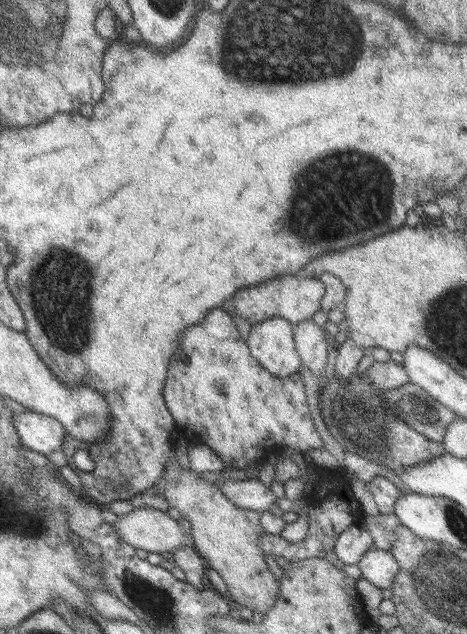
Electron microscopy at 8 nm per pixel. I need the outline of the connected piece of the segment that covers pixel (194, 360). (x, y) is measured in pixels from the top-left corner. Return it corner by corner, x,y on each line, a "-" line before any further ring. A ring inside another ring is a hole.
220,307
208,310
198,324
189,326
188,330
180,333
177,344
182,354
180,358
170,360
164,382
166,386
162,388
164,404
172,416
179,435
189,444
210,448
224,462
227,470
250,466
262,458
269,446
274,448
278,446
286,451
300,453
312,448
322,449
322,440
308,412
300,375
296,372
281,379
268,374
268,371
250,356
245,342
238,335
232,317

